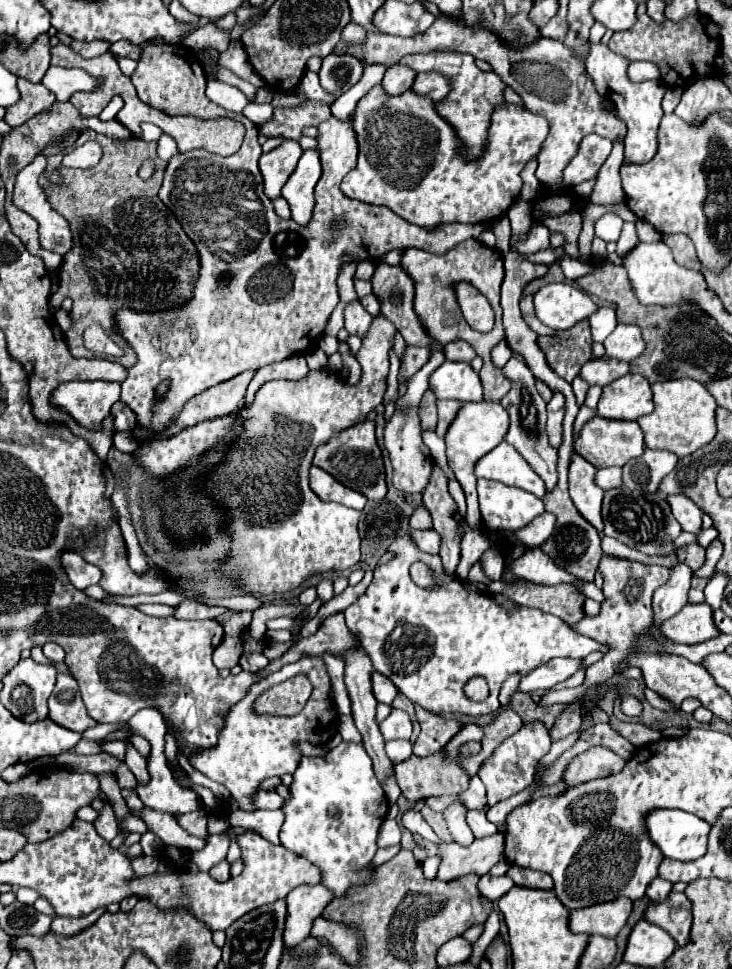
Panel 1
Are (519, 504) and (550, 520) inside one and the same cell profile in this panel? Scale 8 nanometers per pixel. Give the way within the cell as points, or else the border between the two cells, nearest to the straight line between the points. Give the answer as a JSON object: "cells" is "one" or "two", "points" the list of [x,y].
{"cells":"two","points":[[528,549],[519,539],[516,539],[516,531],[523,529],[545,512]]}

